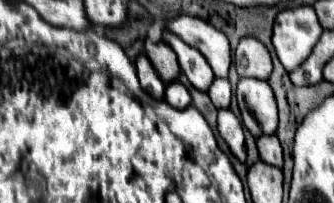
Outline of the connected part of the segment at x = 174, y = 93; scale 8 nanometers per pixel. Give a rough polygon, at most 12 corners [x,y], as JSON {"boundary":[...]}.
{"boundary":[[179,80],[165,90],[165,102],[183,110],[191,104],[189,90]]}

